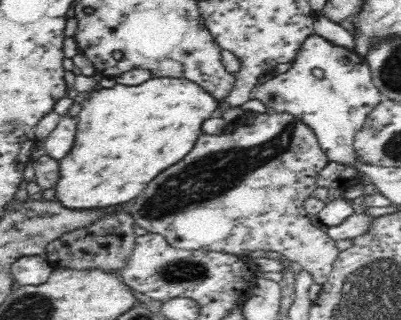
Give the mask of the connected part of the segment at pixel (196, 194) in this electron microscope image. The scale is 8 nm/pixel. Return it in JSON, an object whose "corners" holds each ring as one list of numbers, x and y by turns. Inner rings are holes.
{"corners":[[253,113,235,126,225,127,217,135,199,135,183,159,167,167,125,207,135,218,136,225,163,235,173,247,229,255,275,251,295,262,297,267,311,272,313,281,323,285,339,255,337,240,327,234,325,227,314,225,304,203,317,189,317,175,328,162,314,131,302,121,288,113]]}

